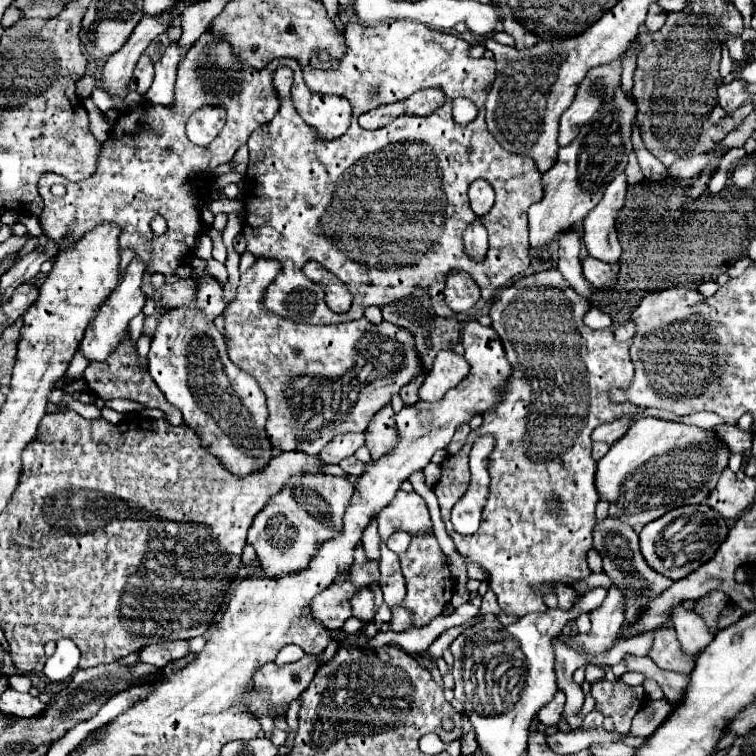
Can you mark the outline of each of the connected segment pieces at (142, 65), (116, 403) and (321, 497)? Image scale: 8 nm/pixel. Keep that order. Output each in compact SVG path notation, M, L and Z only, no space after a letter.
M143 53L139 57L139 61L137 61L137 65L135 65L135 71L133 71L129 89L145 95L147 89L151 87L151 81L153 81L153 61L149 59L147 53Z
M113 399L107 401L105 405L123 414L127 414L130 411L140 412L146 408L143 404L128 399Z
M305 475L293 477L285 489L269 499L249 527L247 543L257 551L257 559L267 577L305 569L323 541L341 535L343 513L353 497L353 483L347 477Z

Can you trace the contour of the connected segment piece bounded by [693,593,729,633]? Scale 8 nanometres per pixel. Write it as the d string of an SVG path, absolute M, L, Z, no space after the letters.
M711 593L709 597L699 597L699 599L695 601L693 611L695 611L697 615L701 615L703 621L705 621L705 625L709 627L709 631L715 633L715 631L717 631L719 613L727 607L727 603L729 603L729 597L727 597L725 593Z

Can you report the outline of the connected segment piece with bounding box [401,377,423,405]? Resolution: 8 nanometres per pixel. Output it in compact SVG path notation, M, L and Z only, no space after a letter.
M419 377L419 379L415 379L415 381L411 381L409 383L409 387L405 385L403 389L401 389L401 399L405 401L405 405L413 405L413 403L417 403L417 387L423 383L423 377Z

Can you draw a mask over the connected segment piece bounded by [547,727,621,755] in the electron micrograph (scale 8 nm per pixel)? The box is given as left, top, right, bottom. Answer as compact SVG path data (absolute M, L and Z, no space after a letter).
M603 727L597 729L575 729L569 733L555 733L547 737L549 747L555 753L577 753L581 749L587 749L593 743L605 743L605 741L617 741L621 735L617 735L615 731L605 731Z

